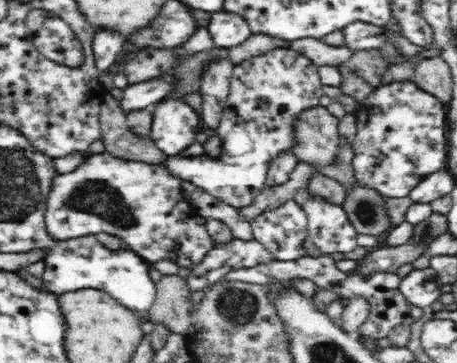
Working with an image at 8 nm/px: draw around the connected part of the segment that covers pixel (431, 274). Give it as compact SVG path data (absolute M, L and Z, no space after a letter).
M431 267L413 269L401 279L399 290L413 306L428 310L441 297L437 271Z

